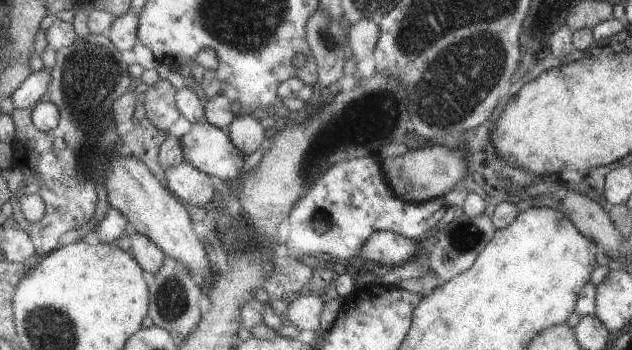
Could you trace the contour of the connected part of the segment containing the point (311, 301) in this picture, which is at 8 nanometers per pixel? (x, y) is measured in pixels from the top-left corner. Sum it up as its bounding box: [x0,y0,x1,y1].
[287,288,325,332]

